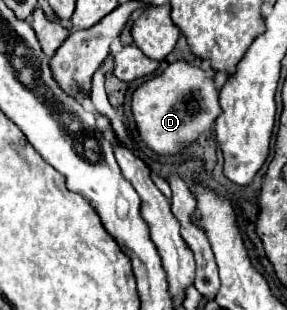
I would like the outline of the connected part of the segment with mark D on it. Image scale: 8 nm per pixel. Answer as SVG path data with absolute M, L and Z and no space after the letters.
M175 61L163 71L163 75L145 81L133 93L131 109L141 139L155 153L183 151L201 133L209 131L221 113L219 93L213 87L213 79L209 79L201 67L189 65L187 61Z

